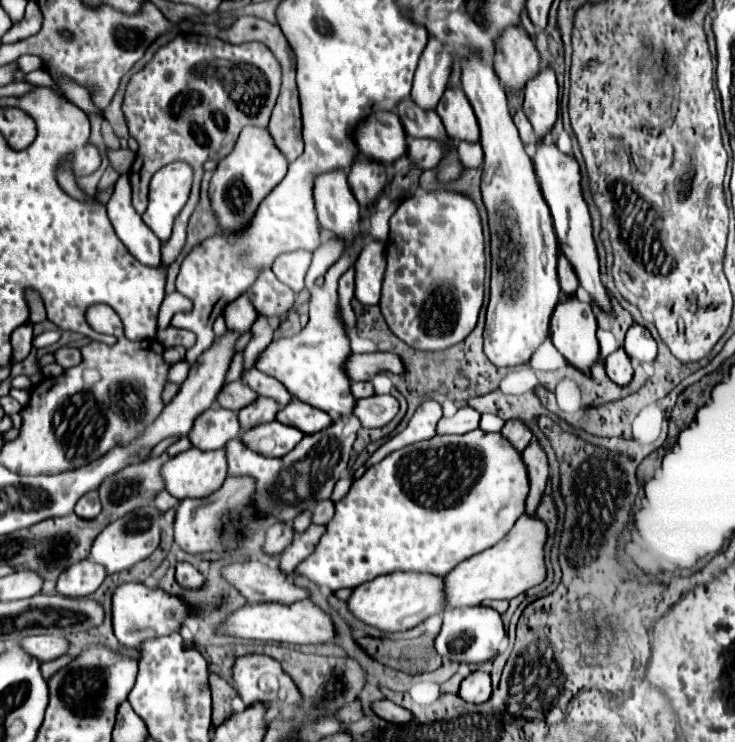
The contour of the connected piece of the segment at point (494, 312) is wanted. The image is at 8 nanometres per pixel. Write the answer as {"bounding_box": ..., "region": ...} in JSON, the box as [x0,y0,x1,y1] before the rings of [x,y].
{"bounding_box":[462,56,560,368],"region":[[[472,56],[462,60],[462,90],[468,96],[478,124],[480,144],[484,148],[482,166],[482,202],[488,212],[492,282],[486,310],[484,354],[498,368],[526,364],[548,336],[550,316],[560,298],[556,274],[558,240],[554,230],[542,234],[542,206],[538,202],[540,184],[534,164],[524,150],[518,130],[512,122],[506,92],[490,62]]]}

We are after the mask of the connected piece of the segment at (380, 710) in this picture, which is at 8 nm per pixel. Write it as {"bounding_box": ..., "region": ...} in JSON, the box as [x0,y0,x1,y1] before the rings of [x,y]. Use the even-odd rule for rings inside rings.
{"bounding_box":[372,700,412,724],"region":[[[390,700],[376,702],[372,708],[374,708],[374,712],[376,712],[380,718],[384,718],[384,720],[388,720],[388,722],[392,722],[392,724],[408,724],[408,720],[412,718],[412,714],[410,714],[406,708],[398,706],[398,704],[390,702]]]}

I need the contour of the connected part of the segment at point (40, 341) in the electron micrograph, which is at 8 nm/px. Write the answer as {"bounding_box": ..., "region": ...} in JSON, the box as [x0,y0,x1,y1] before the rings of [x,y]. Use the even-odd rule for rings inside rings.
{"bounding_box":[33,330,61,349],"region":[[[60,330],[46,331],[33,338],[33,346],[37,349],[47,347],[56,343],[56,340],[61,337]]]}

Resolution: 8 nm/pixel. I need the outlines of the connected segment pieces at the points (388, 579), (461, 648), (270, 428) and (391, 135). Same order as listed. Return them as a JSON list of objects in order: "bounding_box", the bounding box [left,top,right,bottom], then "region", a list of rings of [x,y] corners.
[{"bounding_box":[348,572,446,632],"region":[[[394,572],[394,574],[384,574],[378,576],[358,588],[354,588],[348,606],[354,612],[354,616],[358,616],[362,622],[376,626],[384,632],[404,632],[414,628],[416,624],[420,624],[422,620],[426,620],[432,614],[442,614],[446,608],[446,596],[442,596],[444,592],[444,578],[440,576],[432,576],[432,574],[416,574],[416,572]]]},{"bounding_box":[436,606,506,662],"region":[[[466,606],[452,608],[444,612],[444,624],[436,638],[436,650],[442,658],[456,662],[484,662],[498,654],[506,632],[500,620],[500,614],[486,606]]]},{"bounding_box":[240,420,304,456],"region":[[[272,420],[242,432],[240,440],[262,456],[286,456],[302,436],[304,434],[298,432],[298,428],[288,428],[286,424]]]},{"bounding_box":[354,112,406,164],"region":[[[374,112],[354,132],[358,150],[382,164],[394,164],[406,154],[406,132],[394,112]]]}]

